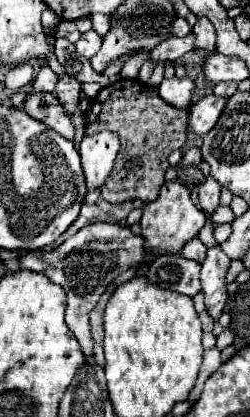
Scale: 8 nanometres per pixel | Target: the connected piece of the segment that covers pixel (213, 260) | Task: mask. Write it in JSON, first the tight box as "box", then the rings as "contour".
{"box":[200,247,230,319],"contour":[[[210,247],[206,253],[206,259],[202,263],[200,279],[202,279],[202,293],[204,293],[204,303],[206,311],[210,313],[212,319],[218,319],[226,301],[228,301],[228,291],[226,291],[226,273],[230,269],[230,259],[226,259],[226,253],[222,253],[222,247]]]}

